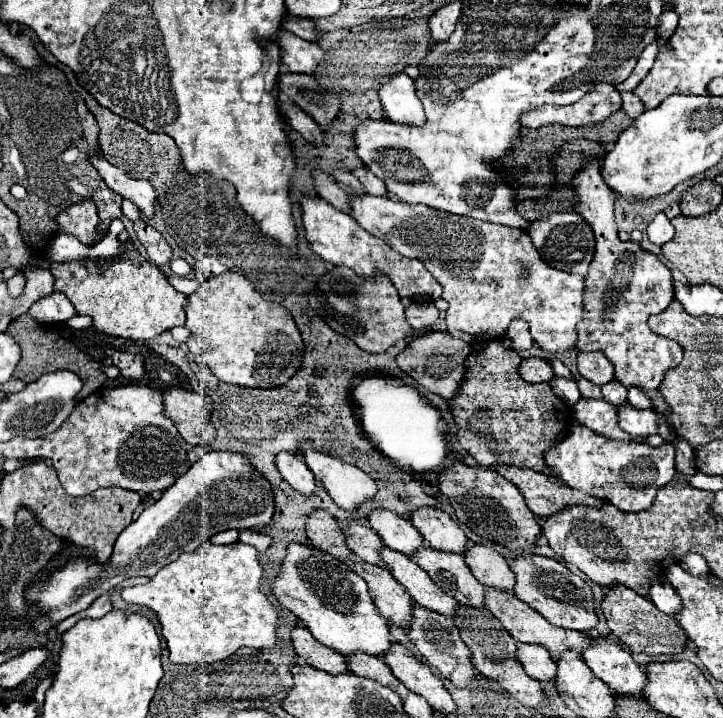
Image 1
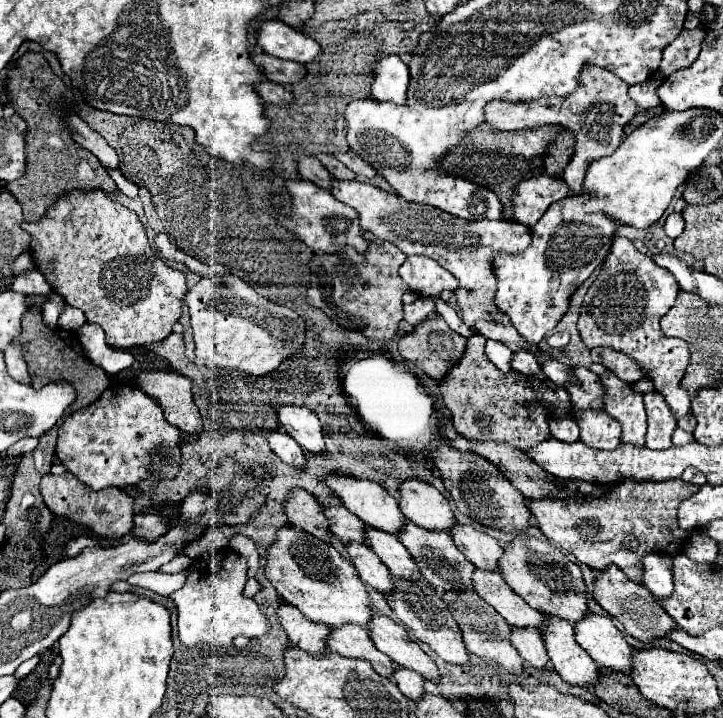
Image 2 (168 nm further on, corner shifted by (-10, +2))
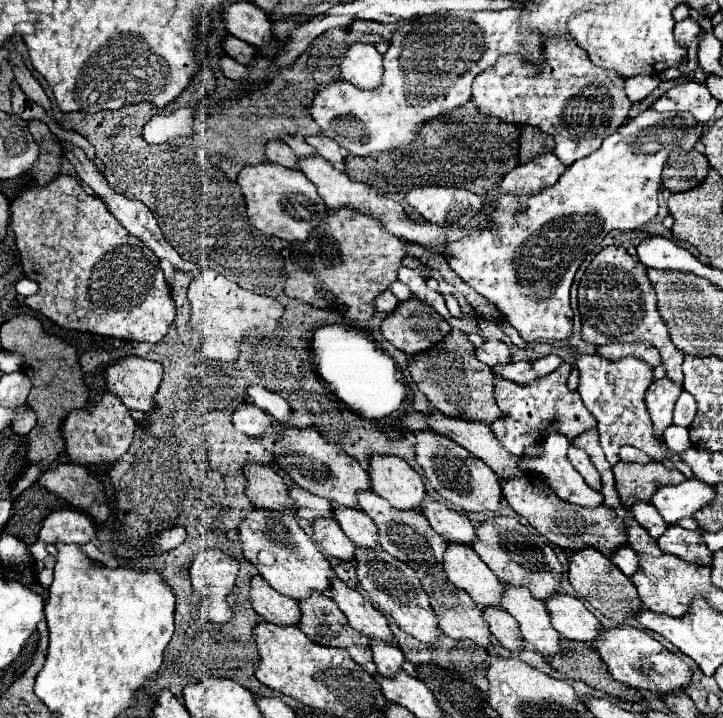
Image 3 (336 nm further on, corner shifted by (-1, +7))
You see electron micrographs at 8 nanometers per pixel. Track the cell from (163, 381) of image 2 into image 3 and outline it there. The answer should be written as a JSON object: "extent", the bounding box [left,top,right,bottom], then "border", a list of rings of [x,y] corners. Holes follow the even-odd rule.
{"extent":[105,355,163,413],"border":[[[125,355],[105,373],[105,389],[125,403],[131,411],[147,413],[153,409],[153,397],[163,379],[163,365],[145,361],[137,355]]]}

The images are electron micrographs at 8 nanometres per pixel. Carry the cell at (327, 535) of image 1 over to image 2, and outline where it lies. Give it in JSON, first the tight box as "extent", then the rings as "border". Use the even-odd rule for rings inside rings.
{"extent":[286,490,334,542],"border":[[[294,490],[286,502],[286,514],[290,518],[290,524],[316,536],[318,540],[332,542],[334,534],[330,532],[330,528],[326,524],[322,504],[312,494],[302,492],[302,490]]]}

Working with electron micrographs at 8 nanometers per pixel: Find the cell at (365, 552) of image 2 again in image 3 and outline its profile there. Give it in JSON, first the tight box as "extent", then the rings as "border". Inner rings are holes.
{"extent":[311,517,355,561],"border":[[[329,517],[329,519],[315,519],[311,523],[313,529],[313,541],[321,545],[321,549],[325,549],[325,553],[339,557],[343,561],[351,561],[353,559],[353,551],[355,551],[355,543],[341,531],[339,523]]]}

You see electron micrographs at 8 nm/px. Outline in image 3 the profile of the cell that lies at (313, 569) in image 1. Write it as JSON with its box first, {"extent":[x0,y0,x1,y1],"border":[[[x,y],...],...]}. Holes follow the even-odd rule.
{"extent":[239,509,333,601],"border":[[[253,509],[239,523],[239,541],[243,547],[243,557],[251,561],[261,577],[281,595],[299,601],[311,595],[311,591],[329,591],[329,577],[333,577],[333,567],[321,555],[315,541],[299,527],[295,517],[267,509]]]}

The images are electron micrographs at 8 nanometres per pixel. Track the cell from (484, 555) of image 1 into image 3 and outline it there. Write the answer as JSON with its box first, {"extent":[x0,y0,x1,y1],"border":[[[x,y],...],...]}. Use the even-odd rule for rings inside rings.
{"extent":[419,501,475,545],"border":[[[439,501],[421,503],[419,511],[427,517],[431,527],[449,543],[461,543],[471,545],[475,539],[475,527],[471,521],[459,513],[457,509],[451,509]]]}

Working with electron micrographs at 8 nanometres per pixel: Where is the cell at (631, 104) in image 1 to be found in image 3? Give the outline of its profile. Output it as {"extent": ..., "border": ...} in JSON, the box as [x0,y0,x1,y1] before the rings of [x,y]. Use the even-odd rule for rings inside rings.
{"extent":[625,75,661,103],"border":[[[637,75],[637,77],[629,77],[625,81],[625,93],[627,93],[627,97],[633,103],[635,101],[643,101],[659,83],[661,83],[661,79],[657,75]]]}

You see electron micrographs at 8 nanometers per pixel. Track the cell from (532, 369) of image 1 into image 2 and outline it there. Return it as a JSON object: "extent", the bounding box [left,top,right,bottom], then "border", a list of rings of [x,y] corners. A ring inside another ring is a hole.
{"extent":[512,350,542,376],"border":[[[520,350],[520,352],[514,352],[512,356],[512,368],[524,376],[540,376],[542,372],[542,366],[538,362],[538,358],[526,350]]]}

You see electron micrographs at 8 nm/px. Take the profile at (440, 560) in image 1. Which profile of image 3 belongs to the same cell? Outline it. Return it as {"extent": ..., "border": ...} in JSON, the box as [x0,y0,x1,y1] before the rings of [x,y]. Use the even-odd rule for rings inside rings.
{"extent":[357,491,447,577],"border":[[[373,491],[357,493],[357,501],[359,501],[359,507],[377,525],[379,543],[381,543],[381,547],[389,555],[393,555],[399,561],[407,563],[413,571],[417,571],[419,577],[443,573],[443,553],[445,553],[447,545],[445,545],[445,539],[433,531],[433,527],[429,525],[429,521],[425,519],[423,513],[419,513],[415,509],[397,509],[397,507],[391,507],[389,501],[381,499]]]}

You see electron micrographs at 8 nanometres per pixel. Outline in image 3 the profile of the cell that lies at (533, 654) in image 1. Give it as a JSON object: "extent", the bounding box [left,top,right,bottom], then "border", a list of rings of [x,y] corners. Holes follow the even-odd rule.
{"extent":[483,607,523,653],"border":[[[485,607],[483,615],[485,615],[485,623],[489,623],[491,635],[503,647],[507,647],[511,653],[521,651],[521,647],[523,647],[521,631],[517,627],[517,621],[507,611],[503,611],[499,607]]]}

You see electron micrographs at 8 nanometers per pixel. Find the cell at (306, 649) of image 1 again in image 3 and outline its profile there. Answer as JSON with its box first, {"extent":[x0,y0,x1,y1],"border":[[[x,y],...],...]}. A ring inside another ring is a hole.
{"extent":[249,573,301,625],"border":[[[259,573],[251,577],[251,589],[249,589],[249,601],[253,609],[269,623],[281,623],[281,625],[297,625],[301,611],[295,599],[289,599],[281,593],[277,593],[265,579],[261,579]]]}

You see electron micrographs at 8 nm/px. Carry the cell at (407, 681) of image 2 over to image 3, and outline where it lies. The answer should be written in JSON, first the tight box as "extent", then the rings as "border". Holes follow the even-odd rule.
{"extent":[371,639,403,677],"border":[[[371,639],[371,651],[373,651],[373,661],[377,665],[377,673],[385,677],[393,677],[403,663],[403,653],[395,643],[385,643]]]}

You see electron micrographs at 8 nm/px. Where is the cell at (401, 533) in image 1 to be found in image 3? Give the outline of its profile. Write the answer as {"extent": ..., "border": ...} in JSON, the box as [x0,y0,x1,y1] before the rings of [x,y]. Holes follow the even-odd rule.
{"extent":[273,429,369,507],"border":[[[285,429],[281,437],[273,443],[275,463],[289,475],[293,483],[301,489],[311,491],[313,495],[325,497],[345,507],[357,507],[357,491],[369,491],[369,475],[367,471],[347,455],[339,445],[325,441],[317,429]]]}

